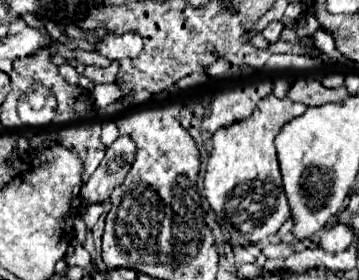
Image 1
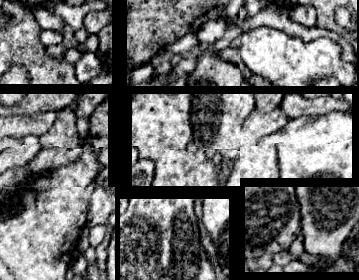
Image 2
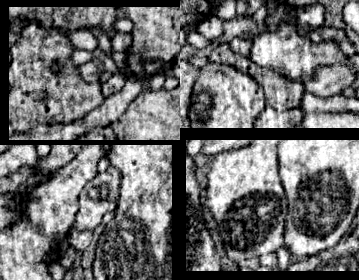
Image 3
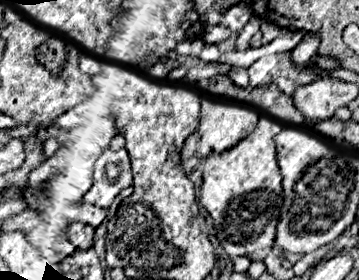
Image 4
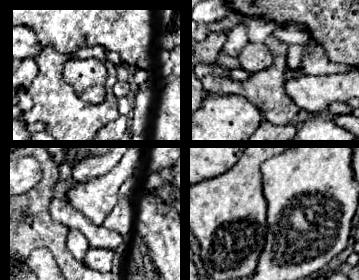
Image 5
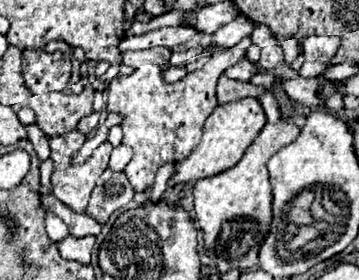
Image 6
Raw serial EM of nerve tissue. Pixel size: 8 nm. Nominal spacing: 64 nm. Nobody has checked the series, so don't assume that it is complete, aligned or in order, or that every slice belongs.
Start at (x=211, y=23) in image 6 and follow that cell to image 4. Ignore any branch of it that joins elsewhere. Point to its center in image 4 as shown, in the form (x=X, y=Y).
(x=235, y=19)

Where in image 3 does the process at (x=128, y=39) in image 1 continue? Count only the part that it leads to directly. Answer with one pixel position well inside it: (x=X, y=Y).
(x=122, y=41)

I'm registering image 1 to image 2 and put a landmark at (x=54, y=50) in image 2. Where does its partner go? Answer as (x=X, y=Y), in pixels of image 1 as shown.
(x=75, y=76)

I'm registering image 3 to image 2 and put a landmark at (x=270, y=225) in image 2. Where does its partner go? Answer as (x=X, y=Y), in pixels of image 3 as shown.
(x=262, y=223)

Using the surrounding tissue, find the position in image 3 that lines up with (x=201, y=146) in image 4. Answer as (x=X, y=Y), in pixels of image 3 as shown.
(x=201, y=152)

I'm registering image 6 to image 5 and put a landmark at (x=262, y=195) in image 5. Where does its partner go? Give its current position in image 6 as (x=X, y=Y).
(x=272, y=185)

